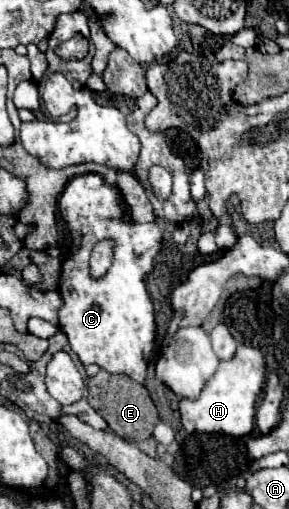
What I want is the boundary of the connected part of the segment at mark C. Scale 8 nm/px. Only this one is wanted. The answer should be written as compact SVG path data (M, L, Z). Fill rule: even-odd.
M101 175L75 177L59 199L59 211L71 231L69 253L61 265L63 277L57 289L63 297L63 307L59 309L59 329L67 335L73 353L83 365L95 363L107 373L123 373L143 383L149 357L155 349L155 309L153 305L139 305L139 301L143 297L149 297L145 287L145 275L153 269L153 259L159 253L161 231L155 223L131 223L131 219L127 217L127 205L123 205L121 201L121 193L117 193L117 189L113 189L113 185L109 185ZM105 239L113 241L113 263L107 275L93 279L89 273L89 257L93 247Z

